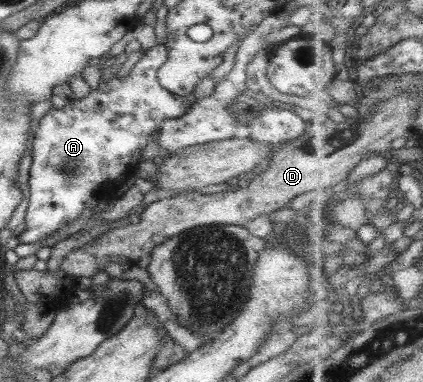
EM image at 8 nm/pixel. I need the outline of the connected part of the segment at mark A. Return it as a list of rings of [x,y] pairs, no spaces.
[[[158,44],[143,51],[132,58],[128,66],[128,73],[120,79],[108,79],[106,83],[99,83],[97,89],[92,89],[86,97],[72,100],[61,109],[50,108],[40,115],[38,125],[34,129],[31,163],[28,171],[28,203],[24,216],[24,230],[18,236],[19,243],[36,243],[54,231],[62,229],[64,225],[72,223],[82,215],[82,211],[94,199],[112,199],[117,181],[121,173],[129,173],[135,169],[144,146],[149,142],[148,135],[157,131],[165,119],[180,117],[190,105],[182,99],[163,89],[158,84],[157,69],[166,61],[167,50],[164,44]]]

